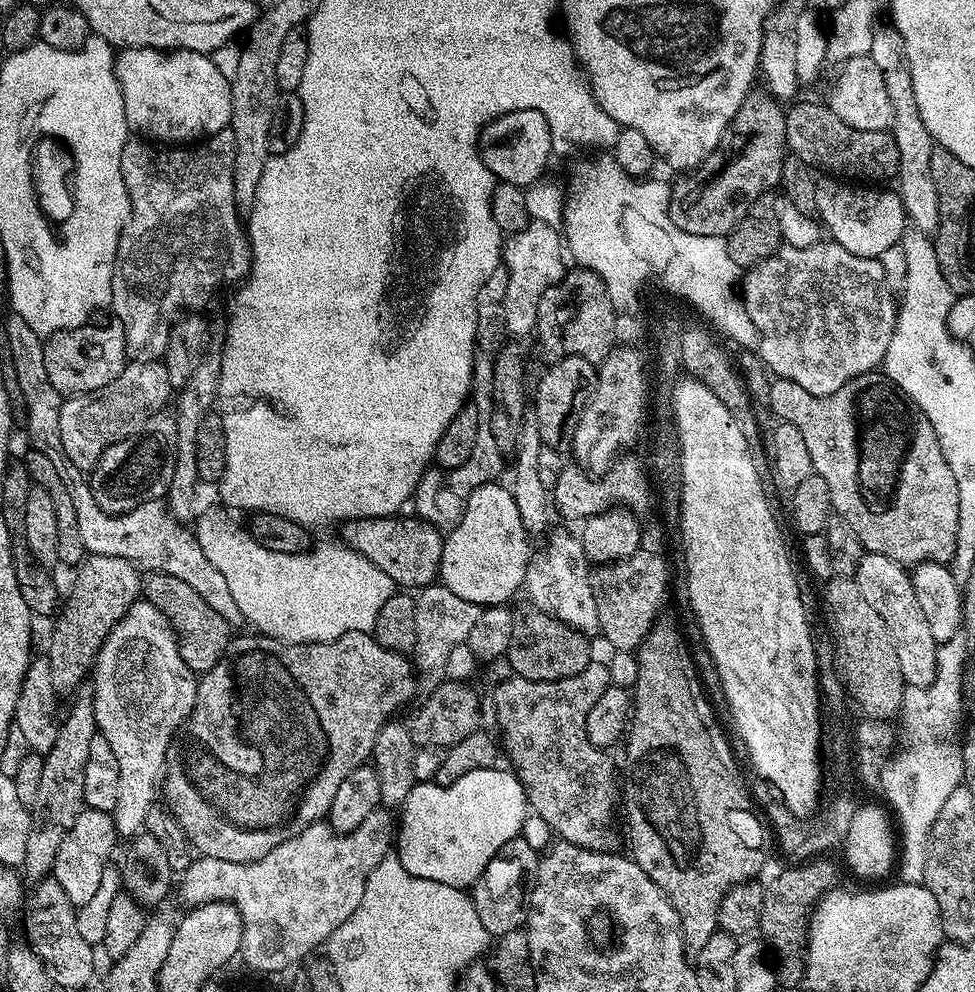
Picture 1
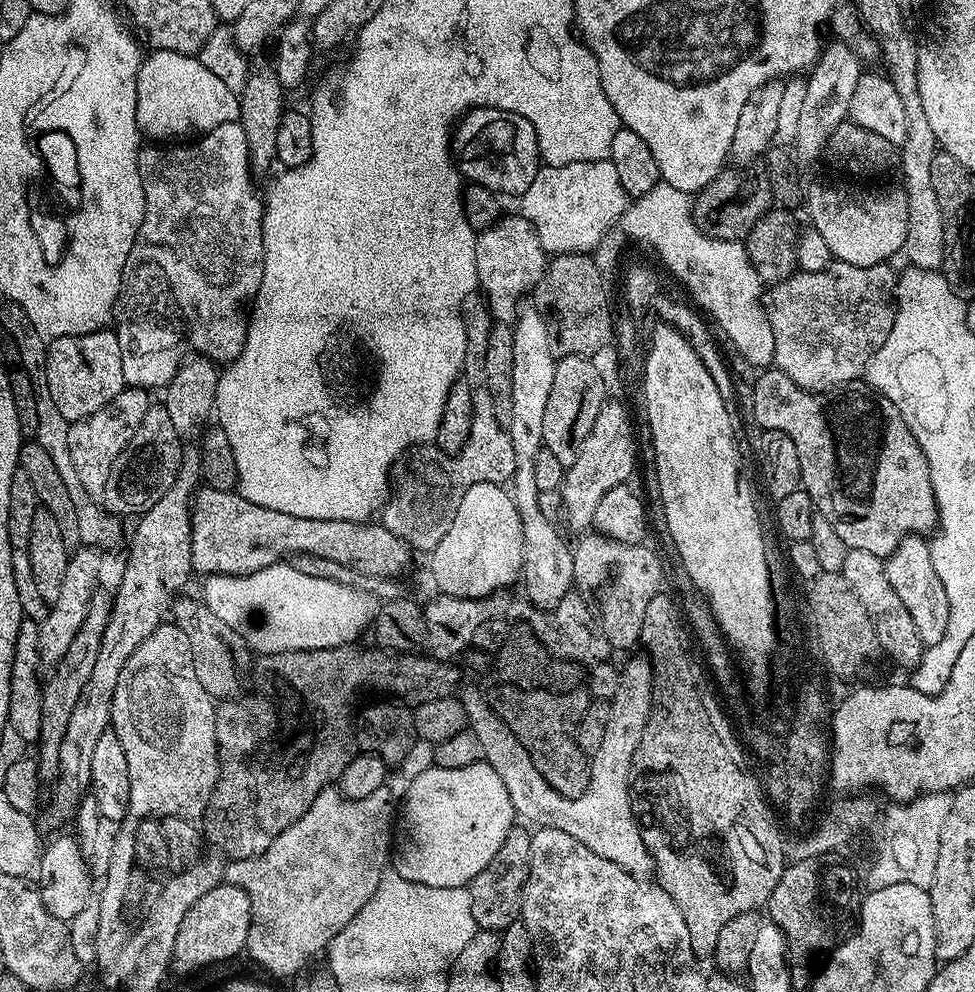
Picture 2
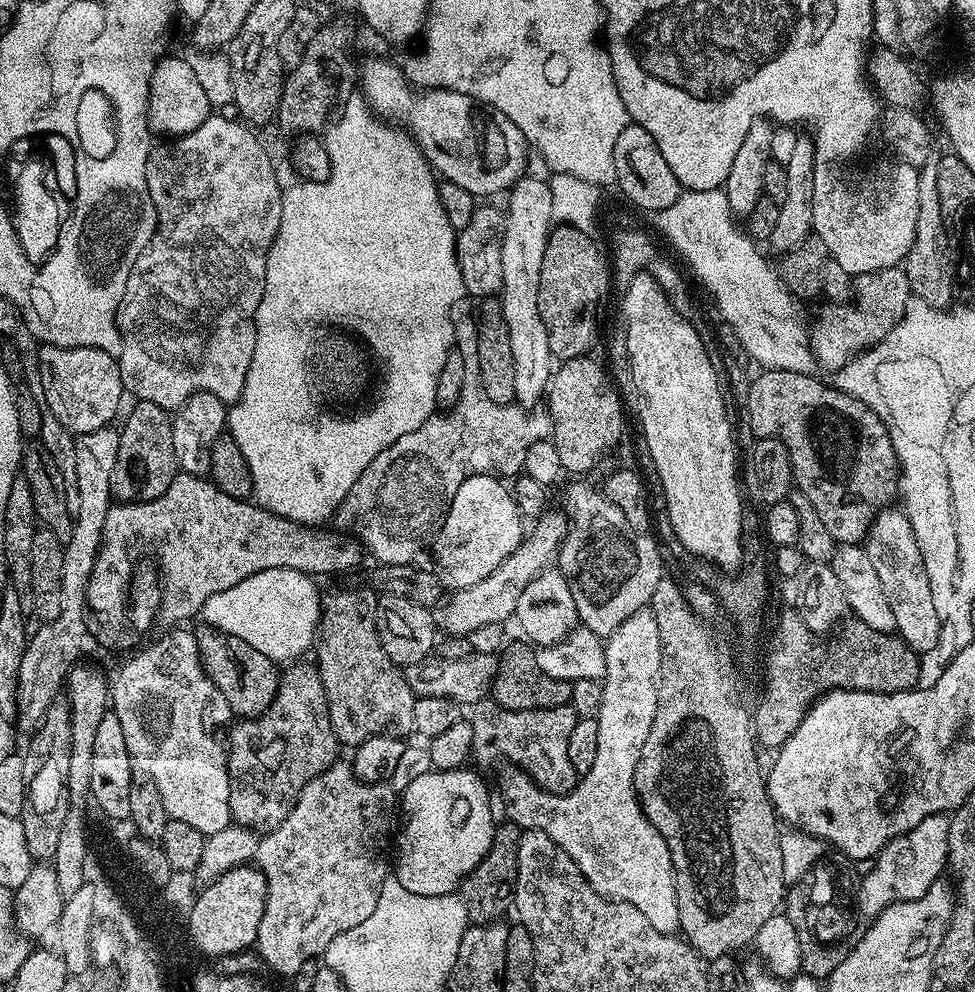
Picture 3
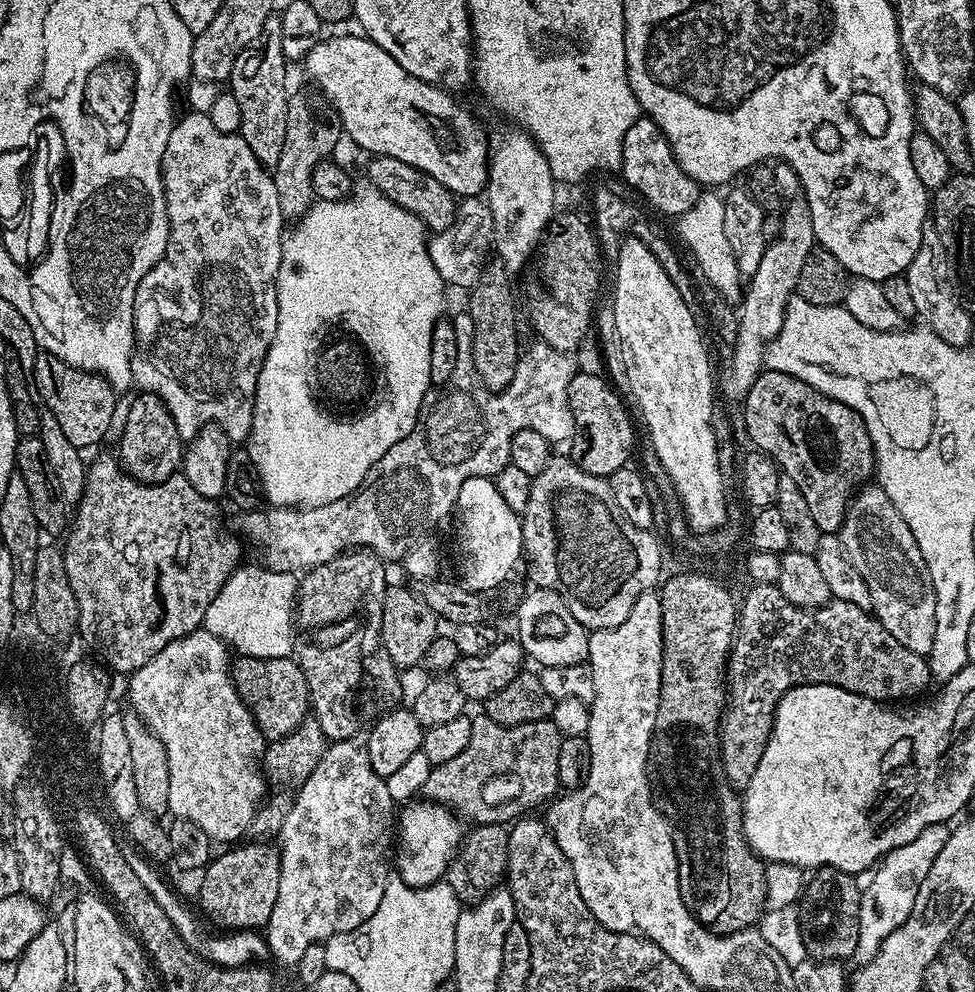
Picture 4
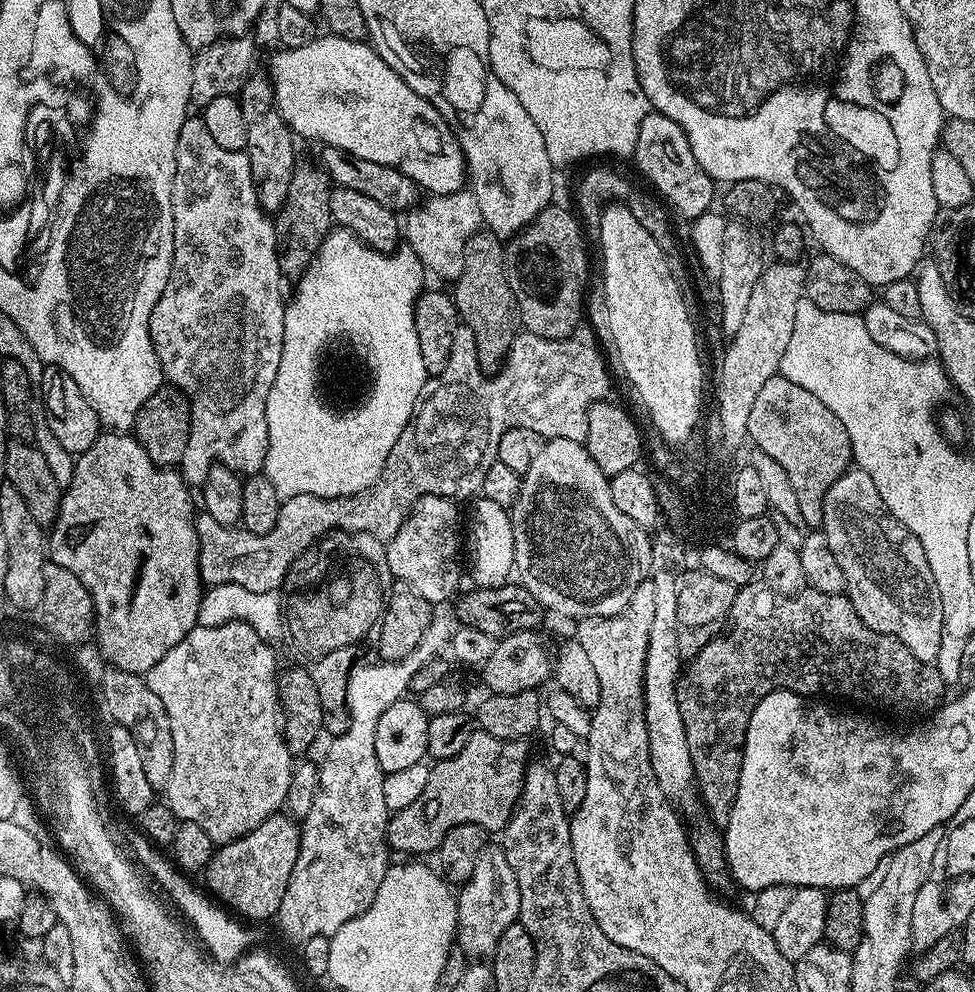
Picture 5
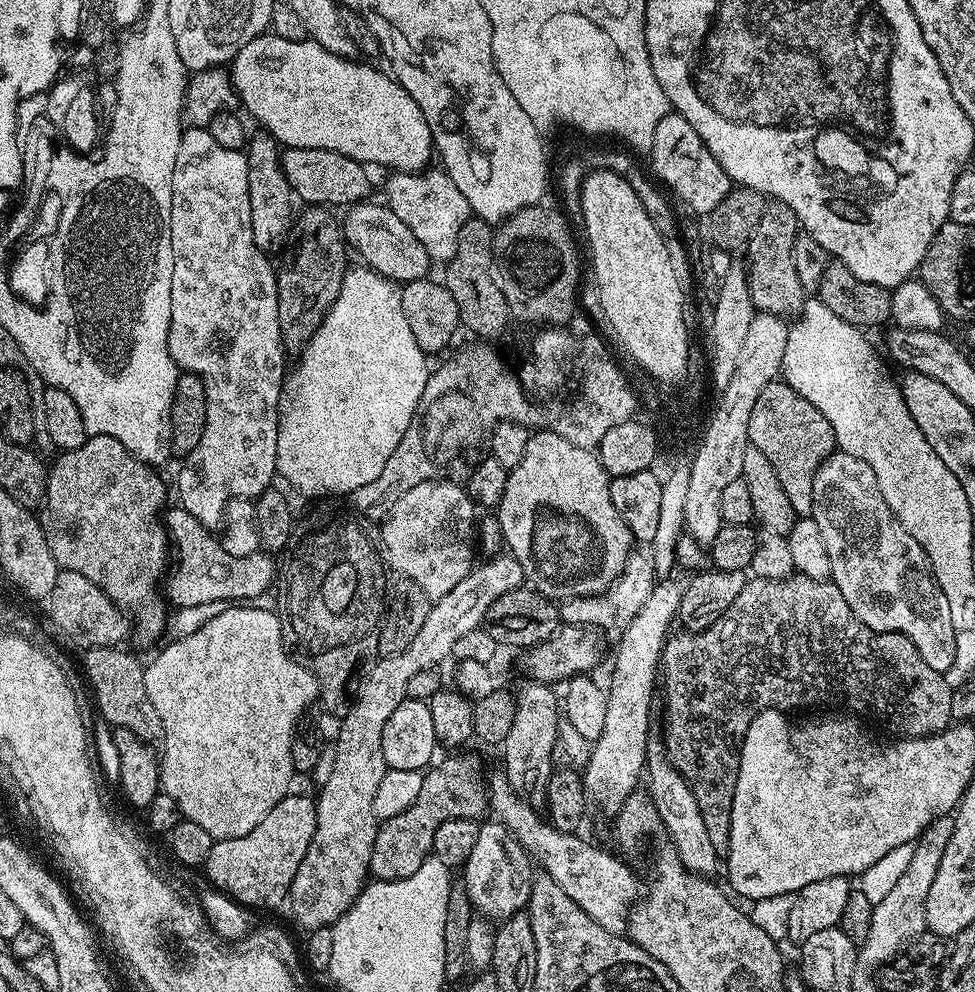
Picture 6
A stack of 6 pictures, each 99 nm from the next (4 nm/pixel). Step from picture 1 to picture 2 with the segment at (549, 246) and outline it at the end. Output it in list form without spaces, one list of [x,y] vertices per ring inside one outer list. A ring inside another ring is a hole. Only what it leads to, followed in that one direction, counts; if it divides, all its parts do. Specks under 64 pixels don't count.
[[[521,214],[501,215],[494,226],[483,229],[476,237],[476,282],[488,302],[493,321],[515,321],[522,301],[535,289],[545,267],[542,242],[535,227]]]

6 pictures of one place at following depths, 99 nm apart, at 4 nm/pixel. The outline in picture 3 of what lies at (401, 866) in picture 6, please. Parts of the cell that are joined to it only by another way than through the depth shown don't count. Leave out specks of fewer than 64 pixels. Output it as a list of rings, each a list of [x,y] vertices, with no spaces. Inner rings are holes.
[[[485,698],[471,705],[470,719],[474,730],[472,756],[480,764],[488,764],[495,756],[505,756],[509,765],[521,768],[539,788],[564,796],[578,783],[570,762],[570,733],[578,719],[571,704],[534,710],[506,710],[499,702]]]

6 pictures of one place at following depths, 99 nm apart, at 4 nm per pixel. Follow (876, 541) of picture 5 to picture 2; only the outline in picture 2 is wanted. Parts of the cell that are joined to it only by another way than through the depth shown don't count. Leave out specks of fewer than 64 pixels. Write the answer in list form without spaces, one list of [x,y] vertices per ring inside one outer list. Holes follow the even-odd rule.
[[[923,535],[904,537],[904,541],[887,557],[884,569],[898,598],[902,598],[906,610],[910,610],[910,618],[914,618],[914,626],[918,626],[924,645],[942,642],[942,634],[946,634],[946,622],[950,618],[950,602],[946,602],[946,589],[934,570],[931,543]]]

